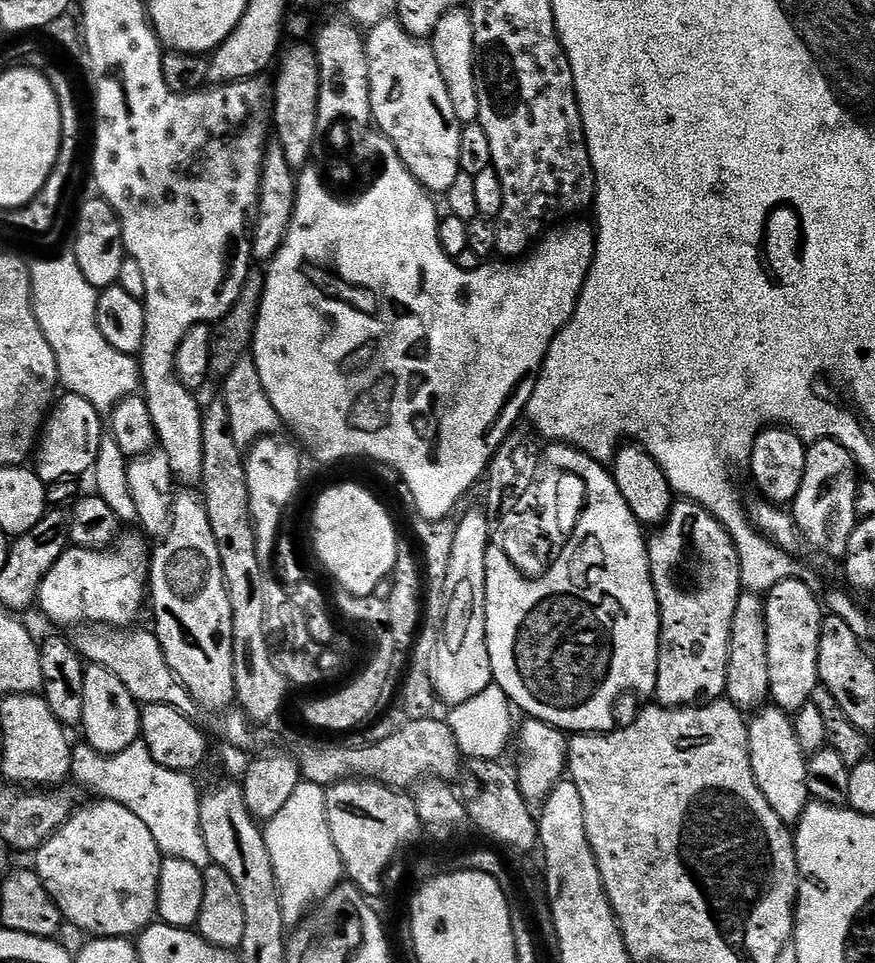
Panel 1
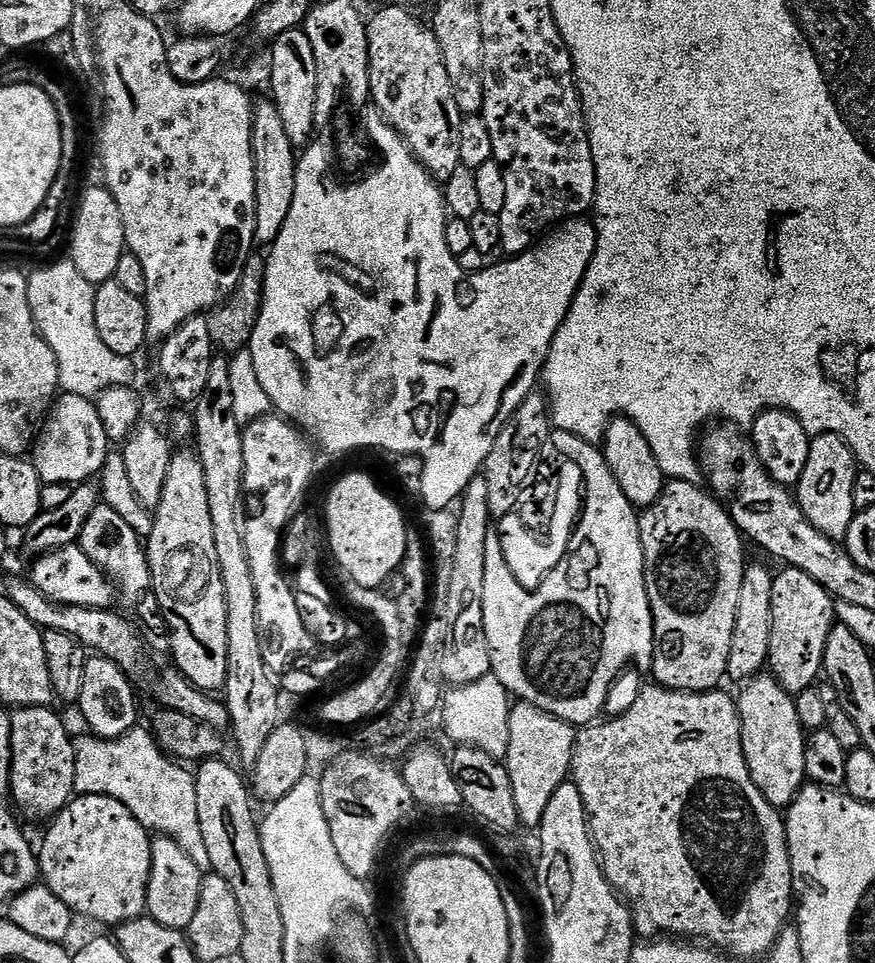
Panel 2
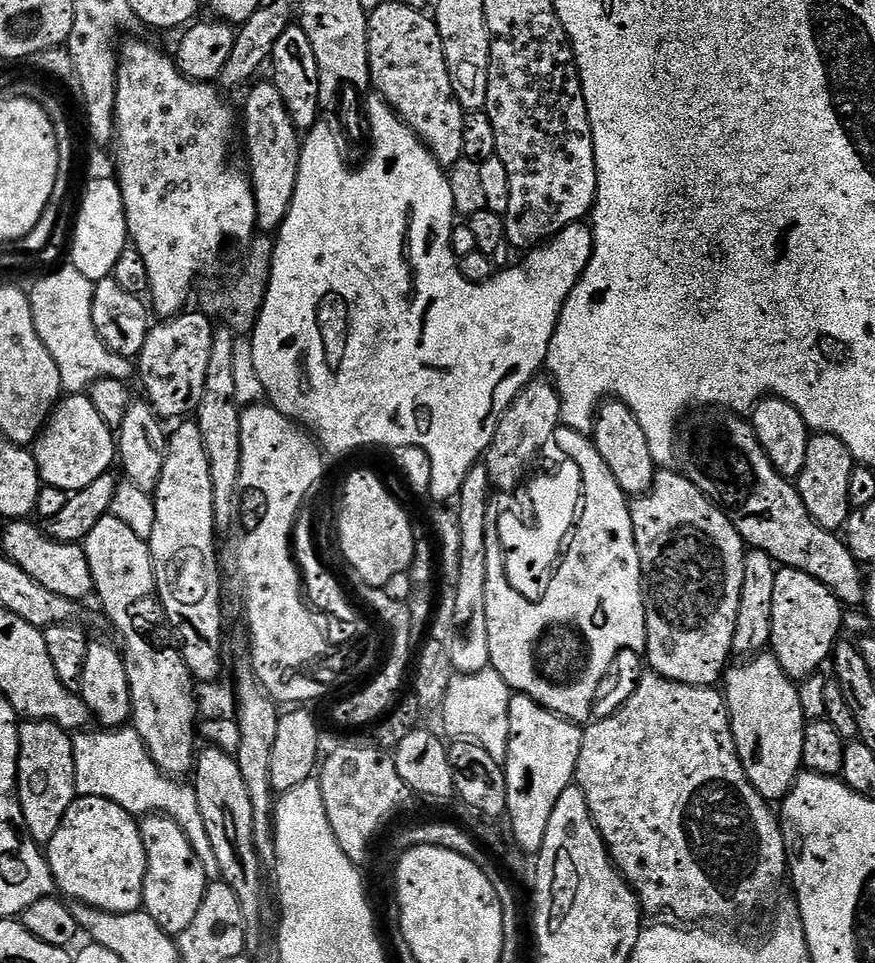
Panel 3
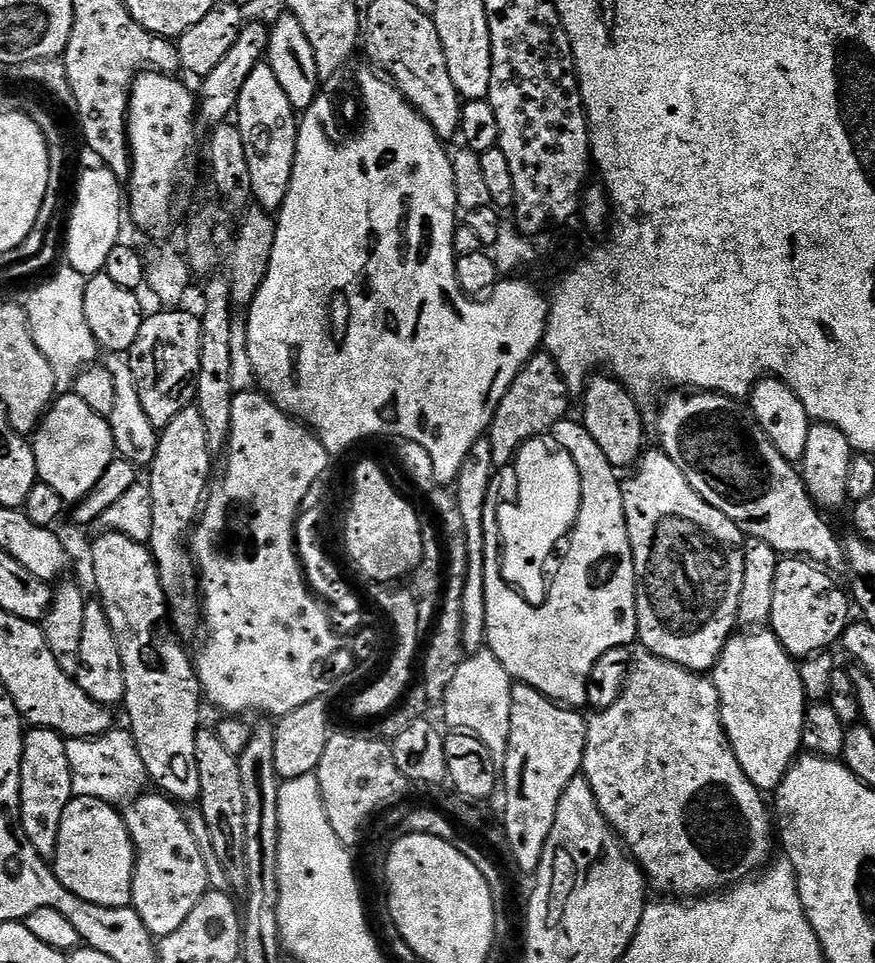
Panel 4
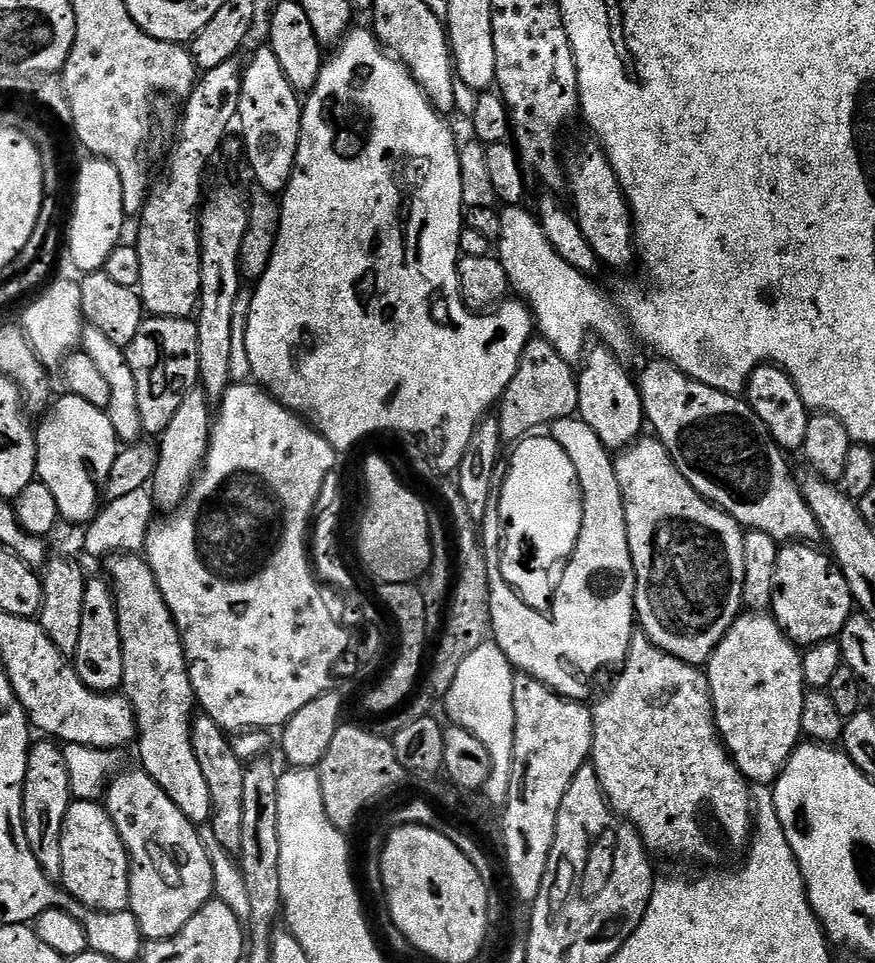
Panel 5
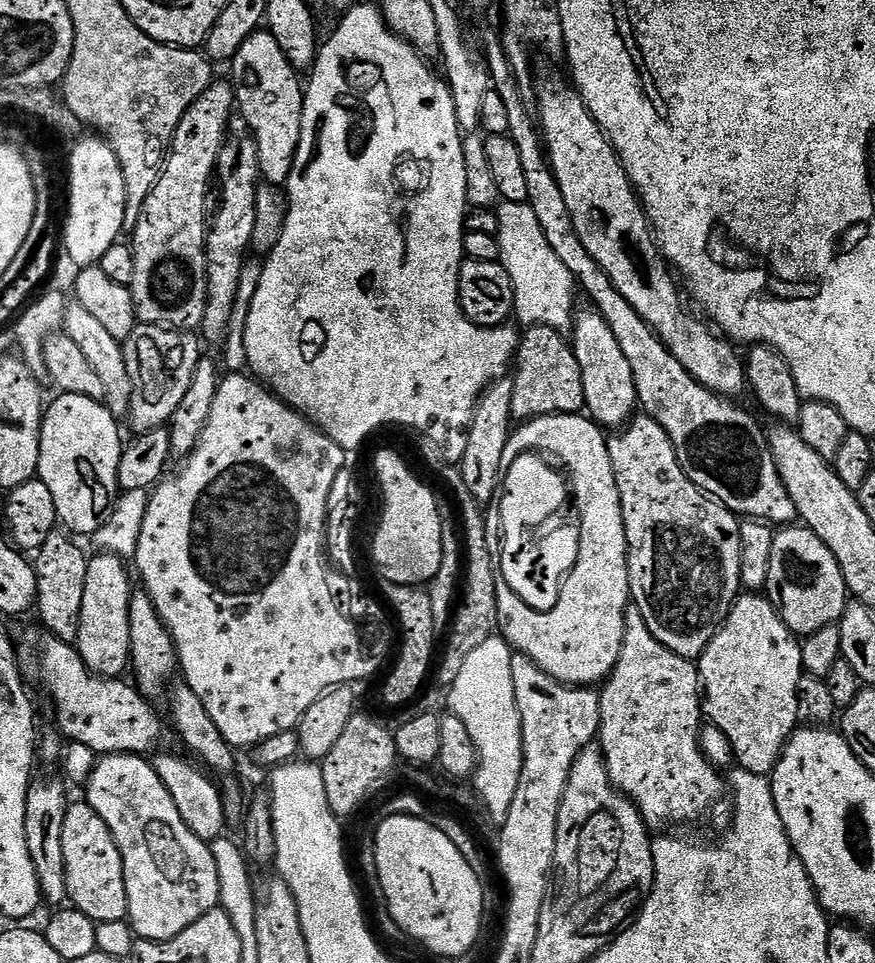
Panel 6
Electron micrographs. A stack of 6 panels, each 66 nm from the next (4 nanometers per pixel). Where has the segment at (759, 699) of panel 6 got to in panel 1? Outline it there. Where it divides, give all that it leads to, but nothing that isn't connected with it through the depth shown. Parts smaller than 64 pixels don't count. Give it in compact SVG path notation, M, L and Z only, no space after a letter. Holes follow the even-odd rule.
M775 706L761 707L753 716L756 717L748 720L748 753L750 766L754 770L754 782L758 782L758 790L762 790L762 798L770 802L774 814L778 814L778 818L782 818L784 824L795 825L808 808L810 797L806 786L806 753L798 742L798 734L792 725L793 717Z

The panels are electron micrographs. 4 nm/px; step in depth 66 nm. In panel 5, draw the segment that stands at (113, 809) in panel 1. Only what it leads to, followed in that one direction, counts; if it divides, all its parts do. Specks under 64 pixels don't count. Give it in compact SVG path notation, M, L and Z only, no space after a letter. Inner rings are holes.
M73 799L62 822L62 870L59 883L79 904L96 912L129 911L128 851L107 807L95 800Z

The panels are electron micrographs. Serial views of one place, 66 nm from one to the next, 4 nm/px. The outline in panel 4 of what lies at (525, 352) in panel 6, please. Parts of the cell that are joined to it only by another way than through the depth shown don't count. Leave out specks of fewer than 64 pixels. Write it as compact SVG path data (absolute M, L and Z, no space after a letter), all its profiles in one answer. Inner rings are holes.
M544 350L530 357L520 367L518 378L514 378L510 390L506 390L506 398L498 402L498 410L492 419L492 427L486 433L490 450L494 450L496 468L502 470L507 464L509 467L524 445L551 433L553 426L569 415L568 399L570 399L568 387L554 358Z

